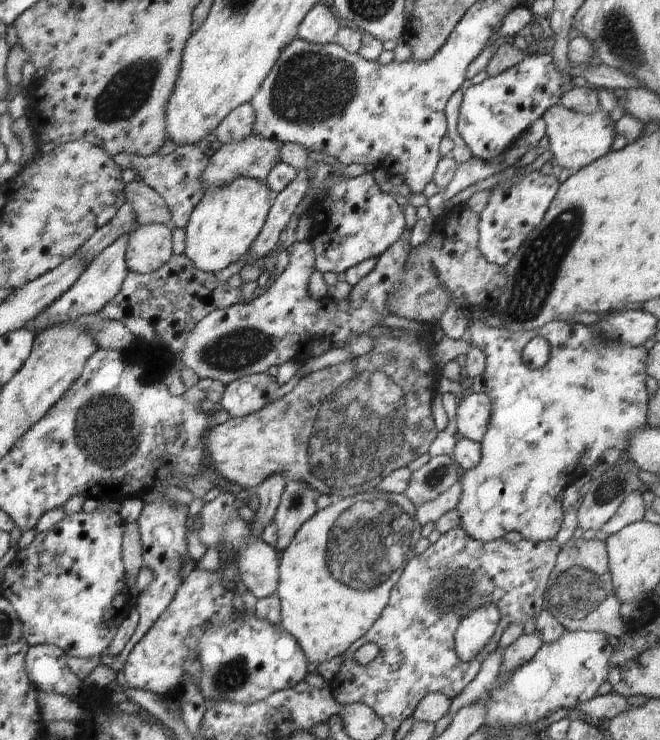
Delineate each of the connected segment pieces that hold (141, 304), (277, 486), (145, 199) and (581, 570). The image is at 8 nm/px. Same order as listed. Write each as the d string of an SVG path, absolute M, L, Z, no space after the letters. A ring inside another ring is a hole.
M183 254L173 255L159 270L149 274L139 274L129 271L120 292L103 308L101 314L108 319L119 321L132 336L142 338L146 342L162 342L170 348L177 357L186 348L186 338L194 330L194 326L214 312L240 302L241 287L228 288L226 283L218 282L215 274L200 272Z
M272 474L260 486L255 488L254 493L258 495L259 502L254 522L250 524L250 530L256 538L262 535L264 528L275 518L286 483L284 474Z
M142 180L130 182L124 188L126 202L135 212L135 221L140 225L166 224L174 228L170 210L164 200Z
M572 537L560 548L544 594L548 610L564 629L622 636L626 628L620 615L621 603L614 592L605 542Z

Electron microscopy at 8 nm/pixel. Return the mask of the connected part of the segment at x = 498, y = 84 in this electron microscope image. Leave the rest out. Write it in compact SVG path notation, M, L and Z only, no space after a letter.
M527 55L503 74L489 77L481 84L464 90L464 100L458 116L458 135L471 154L480 161L492 160L504 154L548 108L560 105L562 76L556 70L551 55Z

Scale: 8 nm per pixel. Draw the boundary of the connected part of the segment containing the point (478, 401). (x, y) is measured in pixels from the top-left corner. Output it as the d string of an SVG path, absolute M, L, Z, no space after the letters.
M469 394L458 403L456 410L457 432L463 438L480 443L492 416L490 398L486 394Z

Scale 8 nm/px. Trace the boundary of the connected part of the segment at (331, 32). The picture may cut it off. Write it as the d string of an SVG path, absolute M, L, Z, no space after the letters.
M315 5L298 28L298 39L310 44L332 44L340 30L340 24L332 9Z

